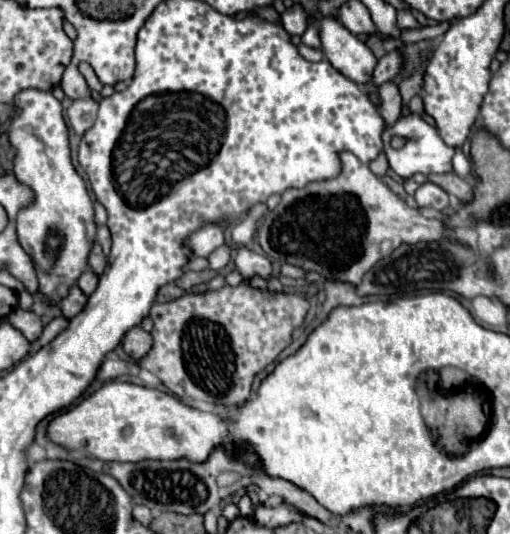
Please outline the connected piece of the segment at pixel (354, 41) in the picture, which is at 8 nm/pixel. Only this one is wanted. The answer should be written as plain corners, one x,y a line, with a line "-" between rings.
324,16
320,20
320,40
324,56
346,78
354,82
372,80
372,70
378,62
376,56
362,40
350,34
350,30
346,30
338,18

